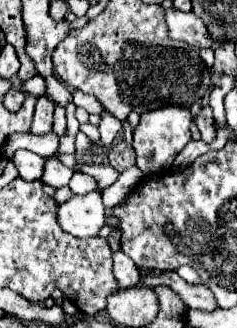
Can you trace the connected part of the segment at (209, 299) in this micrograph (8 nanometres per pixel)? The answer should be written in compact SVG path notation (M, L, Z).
M163 271L163 273L143 273L139 285L143 287L155 287L155 285L167 285L171 287L185 303L189 309L201 309L201 311L211 311L217 307L215 295L205 287L205 285L189 285L185 283L175 271Z

